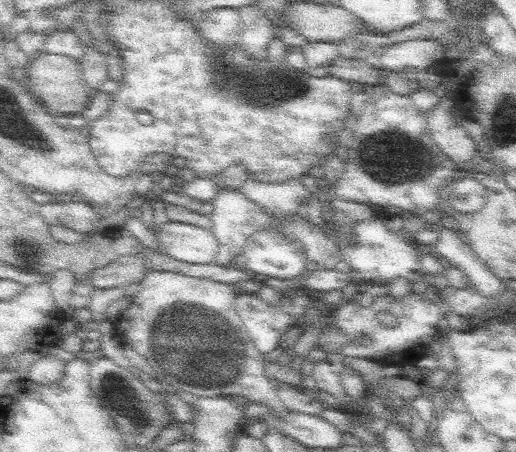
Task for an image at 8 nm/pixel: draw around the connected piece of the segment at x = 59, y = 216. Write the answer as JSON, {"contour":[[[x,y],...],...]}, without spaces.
{"contour":[[[51,201],[40,205],[41,215],[49,225],[65,225],[79,233],[88,234],[100,222],[98,211],[89,203]]]}

